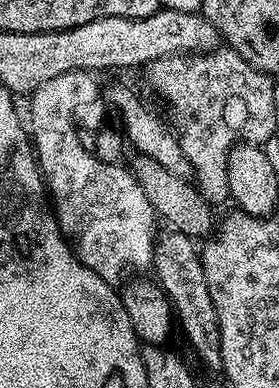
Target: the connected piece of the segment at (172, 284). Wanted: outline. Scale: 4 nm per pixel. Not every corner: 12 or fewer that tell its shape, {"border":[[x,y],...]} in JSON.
{"border":[[161,232],[155,280],[178,329],[208,369],[222,366],[220,328],[193,238]]}

